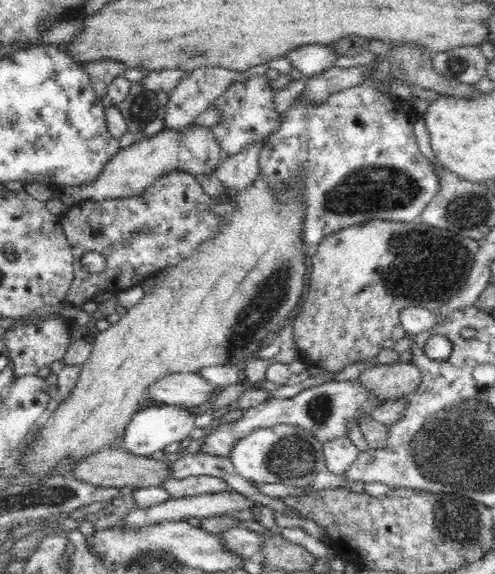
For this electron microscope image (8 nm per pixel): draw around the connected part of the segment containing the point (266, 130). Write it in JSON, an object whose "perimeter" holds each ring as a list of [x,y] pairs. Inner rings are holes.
{"perimeter":[[[257,74],[257,76],[249,76],[244,81],[235,81],[218,99],[214,100],[212,108],[217,108],[223,117],[219,124],[211,126],[211,133],[222,155],[233,156],[243,151],[243,148],[265,142],[281,126],[281,114],[275,109],[277,91],[271,89],[271,78]]]}

